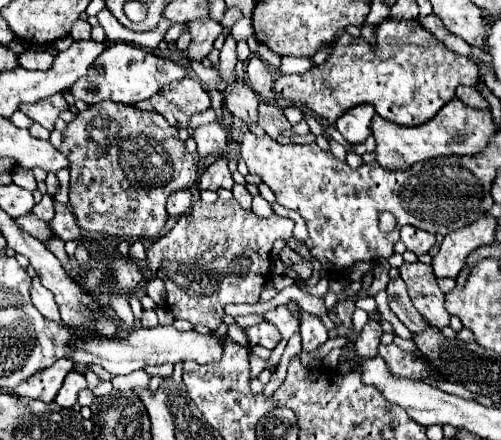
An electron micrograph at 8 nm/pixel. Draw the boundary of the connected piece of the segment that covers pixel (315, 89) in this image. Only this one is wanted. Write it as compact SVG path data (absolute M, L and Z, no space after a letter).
M382 20L374 30L378 52L370 50L370 44L360 36L354 38L350 34L342 34L336 40L334 54L320 66L312 66L304 74L292 74L292 76L278 76L274 82L274 94L290 102L292 106L312 112L326 122L334 124L336 118L340 118L344 112L358 104L372 104L376 114L384 120L390 120L400 126L420 126L438 114L438 110L450 102L456 94L456 86L476 86L478 82L478 66L470 62L464 56L458 56L456 52L448 50L434 34L430 34L426 28L418 24L418 20Z

